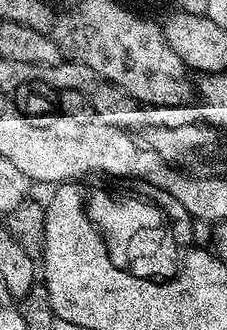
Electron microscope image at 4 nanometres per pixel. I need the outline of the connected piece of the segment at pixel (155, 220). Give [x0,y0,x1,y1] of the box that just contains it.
[86,180,182,280]

